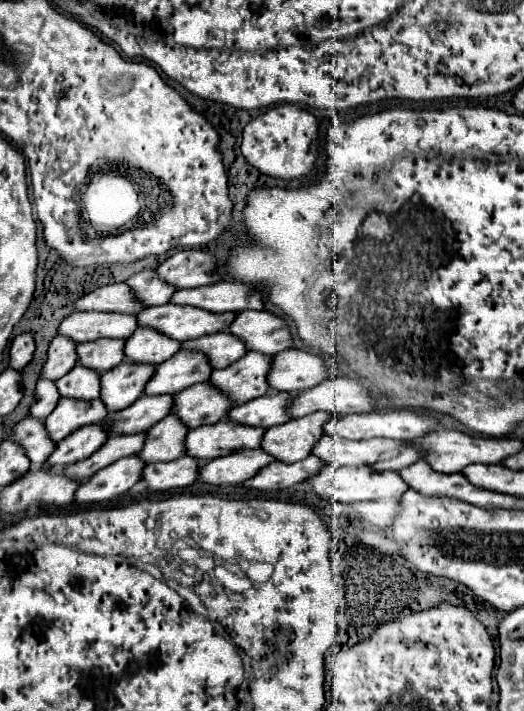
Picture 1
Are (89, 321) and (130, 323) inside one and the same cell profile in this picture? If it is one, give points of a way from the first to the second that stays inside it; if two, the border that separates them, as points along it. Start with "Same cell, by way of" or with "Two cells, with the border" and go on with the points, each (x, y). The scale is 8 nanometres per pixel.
Same cell, by way of (110, 318)

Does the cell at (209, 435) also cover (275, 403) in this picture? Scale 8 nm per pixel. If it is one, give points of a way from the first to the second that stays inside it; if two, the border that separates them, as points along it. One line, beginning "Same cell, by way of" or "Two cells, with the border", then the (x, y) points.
Two cells, with the border (227, 418), (231, 422), (234, 422), (235, 424), (242, 424), (245, 426), (252, 426), (255, 428), (265, 429)

